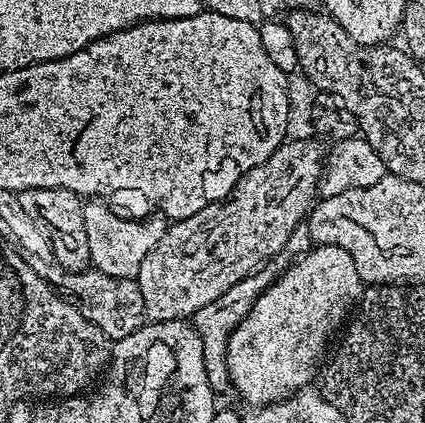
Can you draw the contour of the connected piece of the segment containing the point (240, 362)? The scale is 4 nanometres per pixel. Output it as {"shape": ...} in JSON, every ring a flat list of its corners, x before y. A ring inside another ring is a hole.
{"shape":[[322,244,310,247,294,260,297,261,286,272,282,271,267,286,267,290,263,290,263,294,253,303,251,310,245,313,245,317,238,324,232,325,224,341,225,362,232,391,237,391,249,406,274,404,277,400,286,400,294,392,306,389,310,385,309,379,318,375,321,355,324,354,333,331,346,323,347,317,358,307,361,298,363,282,347,250]]}

